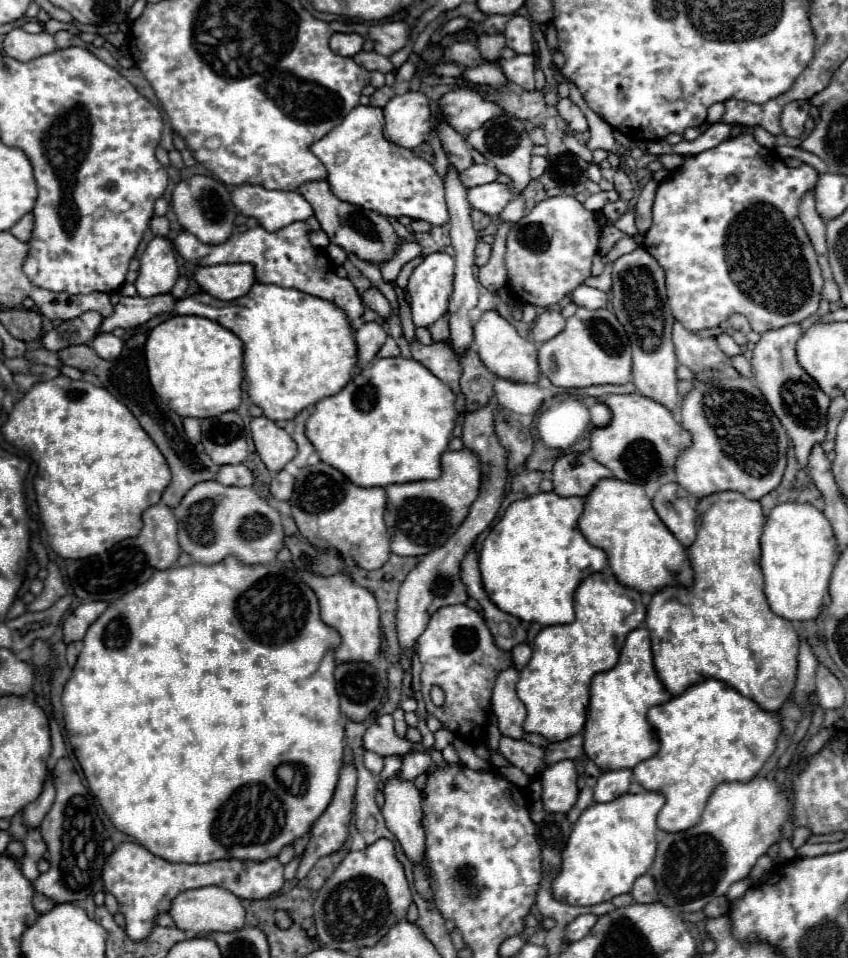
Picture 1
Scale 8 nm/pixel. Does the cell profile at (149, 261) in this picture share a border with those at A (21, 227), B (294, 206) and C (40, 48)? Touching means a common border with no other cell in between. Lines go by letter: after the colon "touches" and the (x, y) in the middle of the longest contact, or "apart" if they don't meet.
A: apart
B: apart
C: apart

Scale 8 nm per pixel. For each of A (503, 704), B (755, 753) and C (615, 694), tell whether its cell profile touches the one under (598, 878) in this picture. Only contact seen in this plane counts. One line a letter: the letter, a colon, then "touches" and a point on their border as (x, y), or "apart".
A: apart
B: touches (660, 808)
C: touches (611, 800)

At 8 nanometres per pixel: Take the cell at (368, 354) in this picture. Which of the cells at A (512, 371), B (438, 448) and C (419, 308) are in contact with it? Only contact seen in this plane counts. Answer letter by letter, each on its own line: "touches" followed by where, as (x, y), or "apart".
A: apart
B: touches (367, 363)
C: apart

